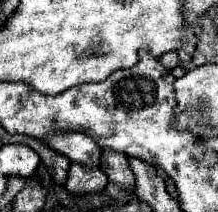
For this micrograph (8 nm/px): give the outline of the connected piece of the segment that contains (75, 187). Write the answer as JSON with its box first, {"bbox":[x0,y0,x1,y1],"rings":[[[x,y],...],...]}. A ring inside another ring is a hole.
{"bbox":[65,162,109,194],"rings":[[[73,162],[65,186],[71,194],[91,194],[91,192],[101,192],[107,186],[107,182],[109,180],[101,168],[87,168]]]}

